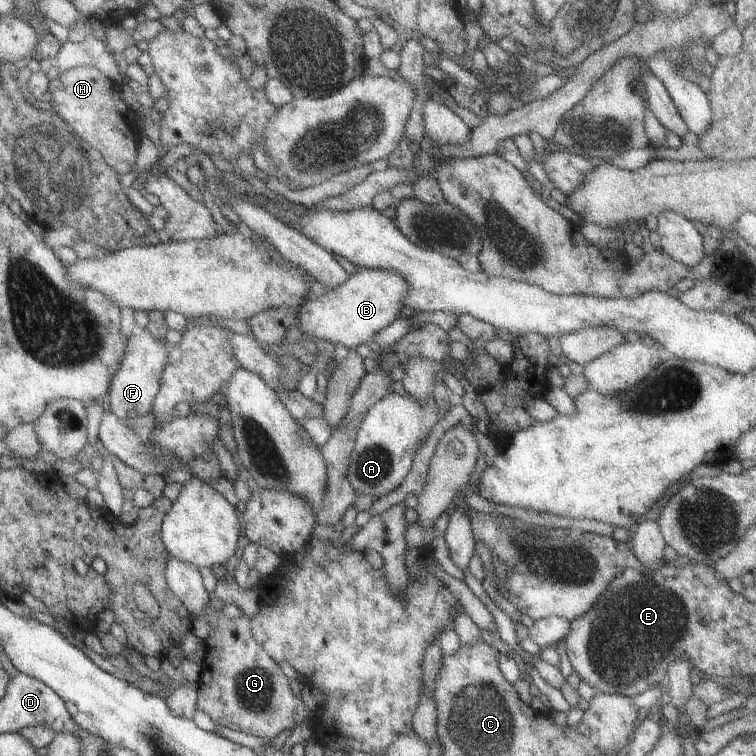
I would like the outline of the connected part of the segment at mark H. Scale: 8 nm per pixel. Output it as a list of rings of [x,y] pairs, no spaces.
[[[75,66],[62,74],[58,74],[57,78],[51,79],[48,92],[52,92],[52,101],[50,103],[55,113],[74,128],[77,136],[83,138],[90,146],[98,149],[98,152],[102,154],[106,164],[112,170],[115,170],[119,175],[131,171],[143,132],[137,125],[136,114],[124,103],[118,85],[112,82],[106,74],[102,74],[96,67]]]

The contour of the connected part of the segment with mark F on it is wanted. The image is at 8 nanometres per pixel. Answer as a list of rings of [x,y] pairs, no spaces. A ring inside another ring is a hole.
[[[148,329],[135,330],[128,338],[120,368],[112,379],[108,400],[110,410],[120,422],[124,423],[129,417],[146,416],[152,412],[154,398],[156,398],[160,388],[164,366],[168,362],[170,347],[171,345],[164,340],[158,340],[156,336],[152,336]]]

